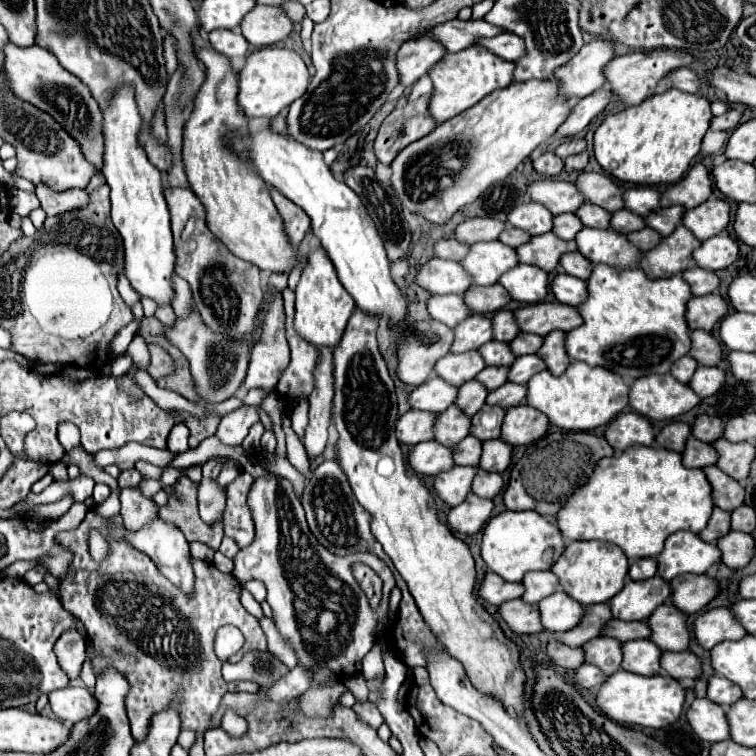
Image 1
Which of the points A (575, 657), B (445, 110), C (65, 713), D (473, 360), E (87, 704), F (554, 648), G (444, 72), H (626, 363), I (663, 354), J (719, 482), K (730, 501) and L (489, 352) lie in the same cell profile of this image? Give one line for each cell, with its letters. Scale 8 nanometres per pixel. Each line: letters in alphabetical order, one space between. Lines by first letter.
A F
B G
C E
D
H I
J K
L

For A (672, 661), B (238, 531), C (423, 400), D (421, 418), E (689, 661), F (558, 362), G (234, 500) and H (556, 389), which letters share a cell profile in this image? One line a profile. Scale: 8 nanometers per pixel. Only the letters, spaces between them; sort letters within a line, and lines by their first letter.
A E
B G
C
D
F
H

